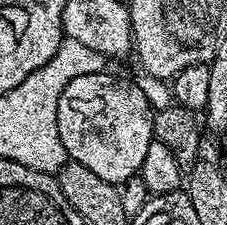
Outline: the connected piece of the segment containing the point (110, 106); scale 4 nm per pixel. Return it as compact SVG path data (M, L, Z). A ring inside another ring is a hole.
M110 71L89 73L72 79L60 95L60 103L56 107L56 125L60 127L60 143L64 143L67 158L79 161L88 167L88 171L116 186L121 186L141 170L150 142L155 140L154 113L148 99L133 80L130 82L122 77L113 77Z

